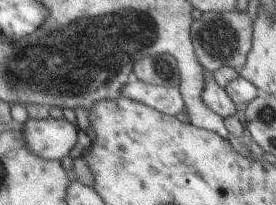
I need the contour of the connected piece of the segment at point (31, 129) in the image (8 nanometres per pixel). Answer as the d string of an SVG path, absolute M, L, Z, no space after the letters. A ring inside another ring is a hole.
M55 118L40 121L27 119L23 123L23 139L27 149L33 149L39 157L61 160L77 143L79 128L66 118L56 120Z

